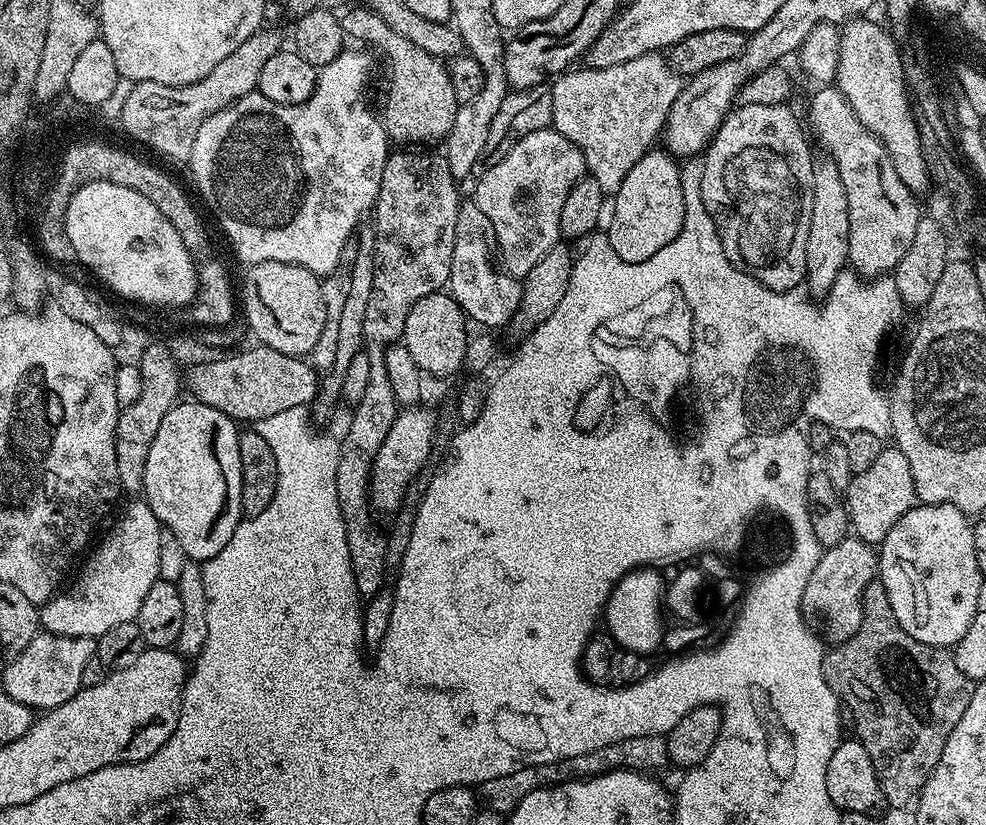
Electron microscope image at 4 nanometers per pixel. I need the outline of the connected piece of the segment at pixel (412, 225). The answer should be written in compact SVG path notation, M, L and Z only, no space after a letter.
M424 150L389 151L388 160L384 163L380 189L376 199L374 217L374 235L376 252L374 258L374 282L370 290L370 302L366 302L366 318L364 319L364 343L366 355L370 362L370 378L366 381L366 390L362 398L351 409L352 421L348 424L344 436L340 440L340 457L338 458L338 510L342 510L342 522L346 530L346 546L350 550L350 570L354 574L354 586L360 591L361 597L371 598L385 587L386 569L386 536L376 529L377 517L372 510L372 502L368 498L368 483L372 480L372 464L376 460L382 442L386 442L386 434L390 426L394 426L398 405L394 398L394 389L390 387L390 377L386 375L384 352L390 345L397 343L404 335L406 318L410 318L410 310L426 294L441 291L450 278L450 266L454 258L454 226L458 226L458 210L462 203L461 185L450 170L446 158L439 151L420 152Z

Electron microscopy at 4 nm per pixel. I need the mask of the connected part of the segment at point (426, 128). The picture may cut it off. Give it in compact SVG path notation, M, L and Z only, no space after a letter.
M357 6L339 15L341 30L347 39L370 44L388 57L390 86L382 111L382 123L389 139L406 146L420 146L422 142L443 141L454 124L458 102L450 83L447 67L435 56L422 50L414 42L391 30L380 15Z

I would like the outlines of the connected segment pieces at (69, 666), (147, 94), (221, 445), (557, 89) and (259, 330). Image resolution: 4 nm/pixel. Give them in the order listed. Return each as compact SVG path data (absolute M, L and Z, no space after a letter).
M41 631L34 642L22 650L22 654L7 661L2 691L14 698L14 702L22 702L22 706L33 710L57 708L80 691L82 670L95 654L96 641L93 637L55 636L52 632Z
M261 27L260 31L255 32L250 39L242 42L242 46L238 46L238 50L234 50L234 54L230 54L230 58L222 58L222 62L218 62L218 66L214 66L214 70L210 70L210 74L206 74L206 78L202 78L198 82L190 82L186 86L177 88L162 86L158 82L136 82L133 89L130 90L130 94L127 95L126 102L123 103L118 119L119 126L124 127L124 132L130 139L137 140L138 143L145 144L146 147L153 148L154 151L161 152L162 155L169 156L172 160L187 161L192 154L198 126L202 126L202 122L206 122L206 118L218 114L218 110L228 107L238 98L257 91L262 66L266 66L266 62L270 62L270 58L274 58L274 54L281 51L282 48L279 34L268 27Z
M177 402L172 407L170 414L162 418L158 434L154 434L150 458L146 458L142 496L167 532L178 538L178 546L182 546L189 561L203 562L214 558L214 554L230 542L230 534L234 534L242 519L242 462L238 458L240 432L237 421L222 414L222 410L195 402L184 403Z
M647 52L642 54L642 58L630 58L630 62L622 62L618 66L580 66L575 70L562 72L551 81L550 87L554 106L551 127L570 138L574 146L578 146L584 156L587 173L598 182L605 194L614 194L620 188L622 179L634 167L634 163L657 143L658 137L663 133L670 106L674 106L680 93L682 77L672 69L667 55Z
M258 262L244 276L244 316L259 343L282 354L307 357L322 336L326 306L321 277L297 264Z

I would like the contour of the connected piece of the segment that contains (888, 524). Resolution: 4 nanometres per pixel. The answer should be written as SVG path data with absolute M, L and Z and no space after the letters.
M886 446L878 454L878 462L870 470L857 472L846 489L848 519L855 535L866 543L878 546L894 530L898 518L902 518L917 503L914 474L910 474L910 462L895 446Z

